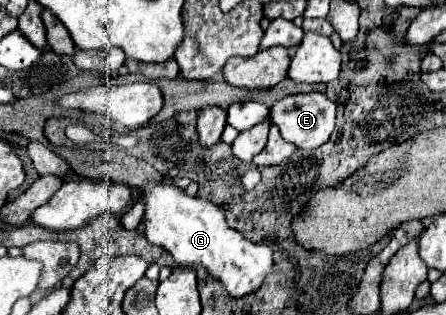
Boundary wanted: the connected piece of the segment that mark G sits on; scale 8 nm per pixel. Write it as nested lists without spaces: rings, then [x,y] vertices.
[[[166,181],[158,185],[148,183],[138,193],[138,199],[146,205],[144,235],[148,241],[162,245],[174,257],[176,267],[204,267],[230,299],[242,299],[244,295],[256,293],[268,273],[272,273],[272,249],[264,243],[252,243],[244,239],[242,233],[230,229],[224,221],[224,213],[214,203],[190,197],[180,187],[172,187]]]

